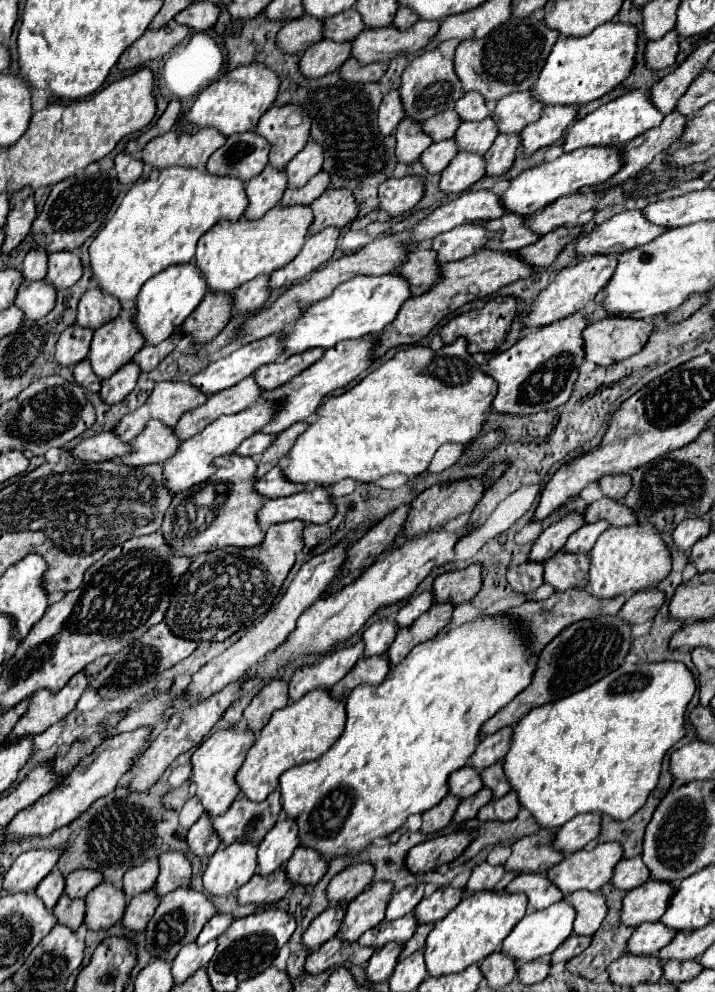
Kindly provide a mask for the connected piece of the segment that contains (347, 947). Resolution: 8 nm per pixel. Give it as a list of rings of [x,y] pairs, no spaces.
[[[332,938],[328,942],[324,942],[318,950],[314,950],[308,960],[306,960],[306,972],[308,974],[322,974],[328,968],[334,968],[336,964],[354,964],[360,966],[364,962],[368,962],[368,958],[372,956],[374,948],[362,948],[356,942],[354,944],[346,944],[338,938]]]

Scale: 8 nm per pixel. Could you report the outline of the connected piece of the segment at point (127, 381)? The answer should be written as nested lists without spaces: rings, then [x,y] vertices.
[[[126,364],[126,368],[118,370],[114,376],[110,376],[110,380],[102,380],[102,390],[100,390],[100,398],[104,404],[114,406],[118,402],[122,402],[136,386],[140,372],[136,364]]]

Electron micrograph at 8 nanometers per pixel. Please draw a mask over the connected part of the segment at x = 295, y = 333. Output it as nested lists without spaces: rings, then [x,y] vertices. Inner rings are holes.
[[[390,272],[384,276],[356,276],[338,286],[328,298],[312,304],[304,312],[304,316],[298,318],[298,322],[284,338],[284,358],[316,346],[328,350],[340,340],[352,340],[382,332],[398,316],[400,306],[410,296],[410,282],[398,272]]]

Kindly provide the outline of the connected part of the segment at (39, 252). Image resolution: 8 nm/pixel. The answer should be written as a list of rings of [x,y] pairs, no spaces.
[[[32,248],[26,258],[24,258],[24,264],[22,264],[22,276],[24,280],[28,282],[36,282],[36,280],[42,280],[46,276],[46,264],[48,264],[48,256],[42,248]]]

